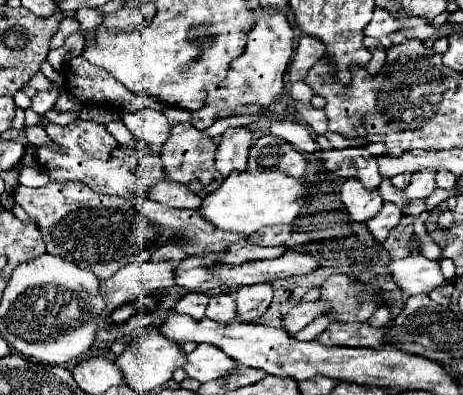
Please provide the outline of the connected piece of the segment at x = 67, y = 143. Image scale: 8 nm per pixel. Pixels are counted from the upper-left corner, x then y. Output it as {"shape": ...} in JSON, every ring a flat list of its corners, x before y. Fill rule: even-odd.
{"shape":[[77,120,69,126,57,126,47,124,45,126,49,138,57,144,61,144,67,152,59,154,51,148,37,148,37,160,41,166,45,166,51,174,51,180,55,182,67,182,67,180,79,180,93,188,99,194,117,194,117,196,147,196,147,190,153,182,165,178,165,172,161,168,159,152,139,152,133,148,125,148,117,144,117,140,105,130,105,126,97,122,85,122],[151,156,151,162,145,164,145,158]]}

